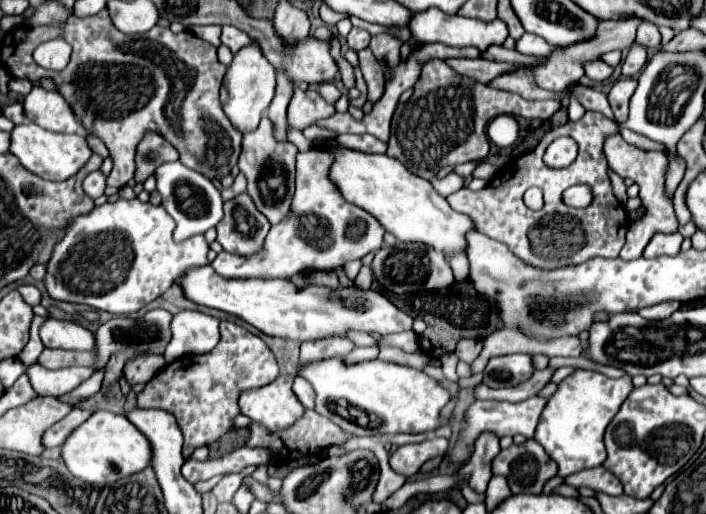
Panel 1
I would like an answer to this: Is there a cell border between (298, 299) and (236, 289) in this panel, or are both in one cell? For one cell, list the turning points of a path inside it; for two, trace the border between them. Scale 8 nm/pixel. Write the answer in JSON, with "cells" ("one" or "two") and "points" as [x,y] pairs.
{"cells":"one","points":[[267,299]]}

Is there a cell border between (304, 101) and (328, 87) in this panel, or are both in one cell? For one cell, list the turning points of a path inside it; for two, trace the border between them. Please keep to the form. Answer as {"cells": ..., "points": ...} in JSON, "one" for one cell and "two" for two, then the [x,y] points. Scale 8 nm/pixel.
{"cells":"two","points":[[316,86],[319,96],[323,98],[325,102],[335,105]]}

